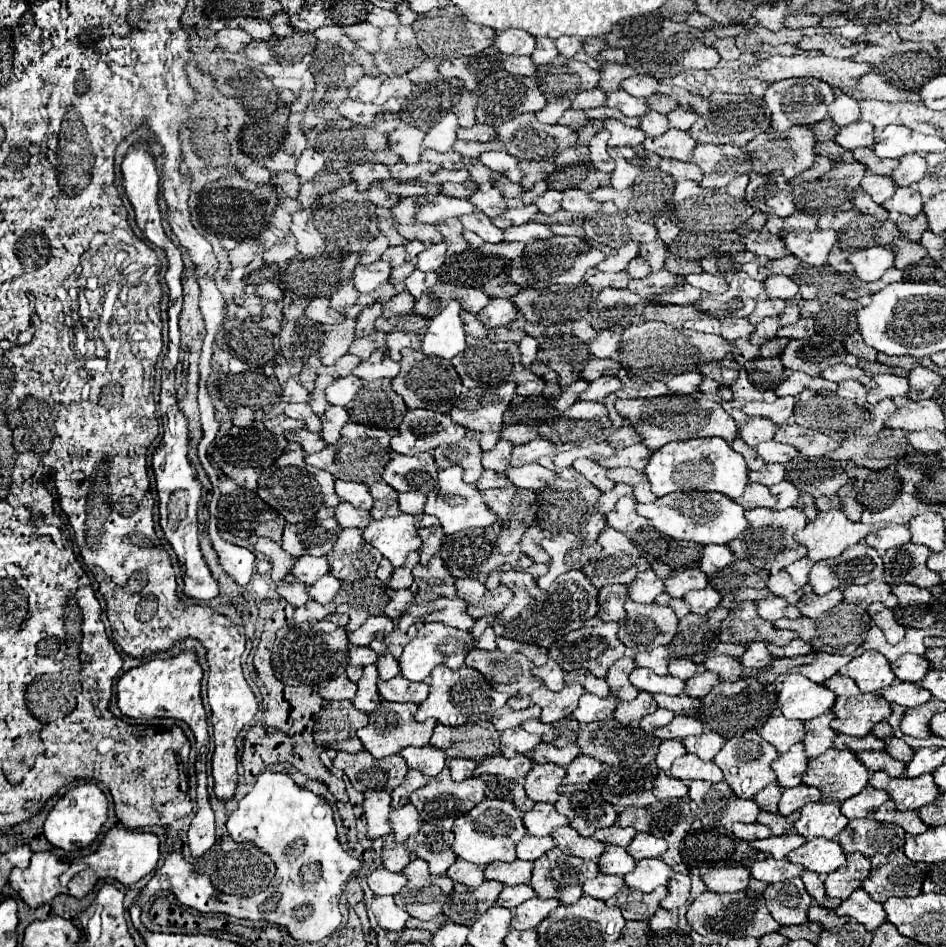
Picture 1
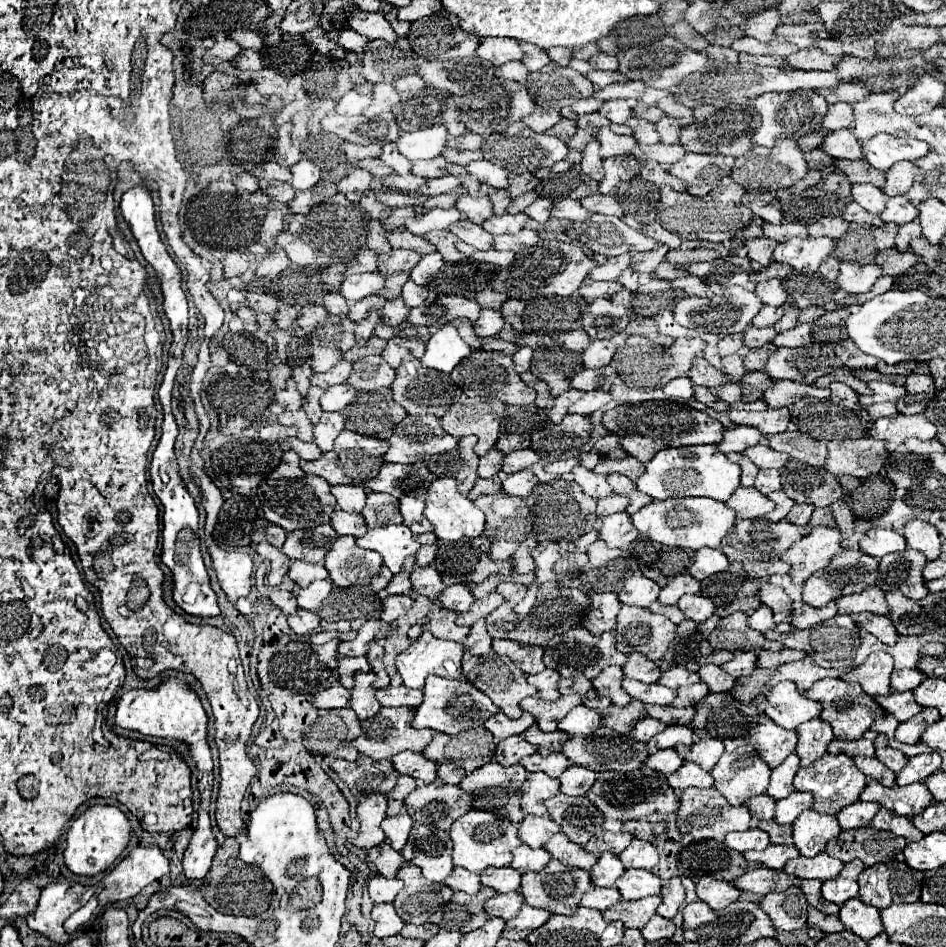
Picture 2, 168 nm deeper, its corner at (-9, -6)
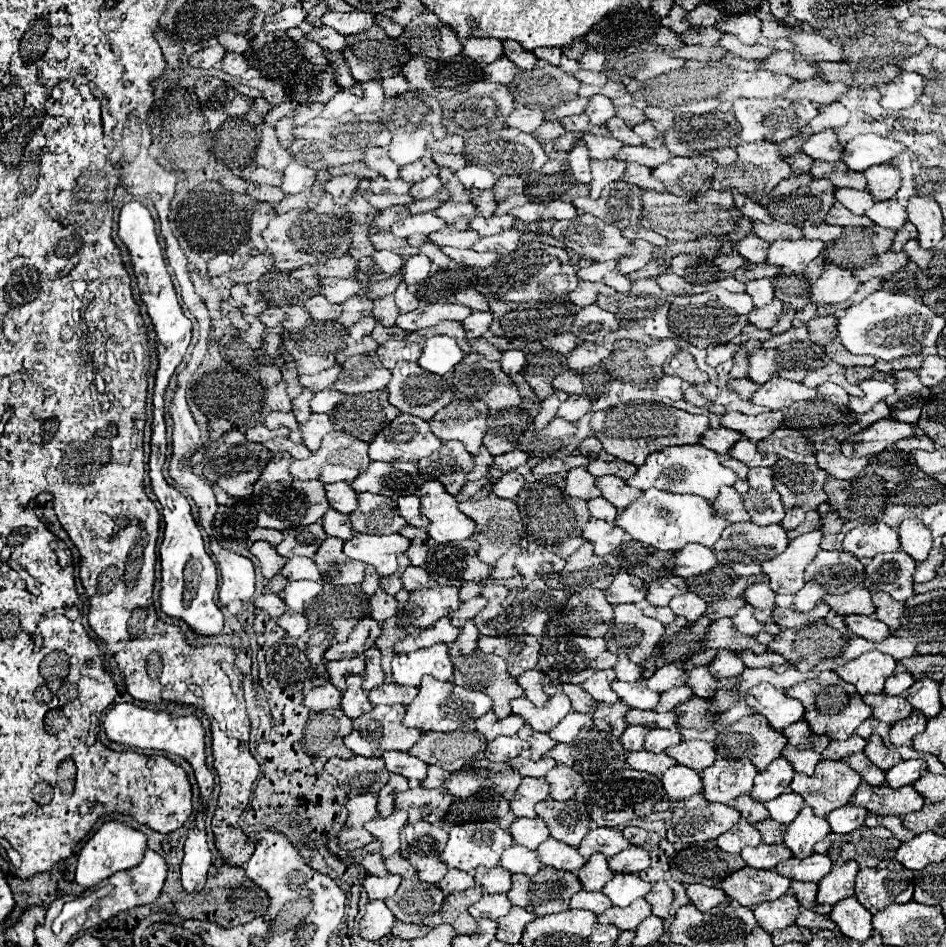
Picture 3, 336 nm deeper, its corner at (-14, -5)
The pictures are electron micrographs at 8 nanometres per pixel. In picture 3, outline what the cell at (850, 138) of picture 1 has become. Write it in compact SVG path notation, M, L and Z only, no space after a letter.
M822 130L812 134L800 148L806 156L822 162L838 162L842 156L842 148L832 130Z

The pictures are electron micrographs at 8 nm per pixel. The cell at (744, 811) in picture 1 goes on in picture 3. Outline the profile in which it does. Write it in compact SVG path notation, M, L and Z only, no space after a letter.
M702 794L672 802L670 810L672 822L666 832L666 840L670 844L716 840L740 820L740 814L734 812L732 806L708 802Z

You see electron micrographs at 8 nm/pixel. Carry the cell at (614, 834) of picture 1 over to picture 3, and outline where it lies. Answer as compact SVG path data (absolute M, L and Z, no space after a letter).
M590 828L590 832L582 838L582 842L578 844L578 852L584 856L584 858L590 858L592 854L600 852L604 854L606 858L612 858L614 854L626 850L630 846L628 840L622 838L622 834L618 830L612 830L612 828Z

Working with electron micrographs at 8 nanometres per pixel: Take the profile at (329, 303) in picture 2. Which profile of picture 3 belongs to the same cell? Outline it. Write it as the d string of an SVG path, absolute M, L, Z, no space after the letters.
M316 294L312 298L308 298L306 302L302 302L302 306L308 310L310 318L314 320L334 320L340 316L342 306L340 304L330 304L324 296Z

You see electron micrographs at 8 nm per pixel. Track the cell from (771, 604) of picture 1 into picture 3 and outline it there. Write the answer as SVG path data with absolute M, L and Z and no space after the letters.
M752 606L740 608L736 612L736 616L732 618L732 624L734 624L734 630L738 630L740 634L746 634L746 636L756 636L758 632L764 630L764 624L754 618L754 608Z

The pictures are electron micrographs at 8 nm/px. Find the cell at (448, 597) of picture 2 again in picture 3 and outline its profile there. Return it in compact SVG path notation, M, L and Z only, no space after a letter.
M432 586L432 588L420 588L410 592L408 600L398 606L396 618L398 624L408 628L428 628L442 616L452 614L458 610L458 588L454 586Z

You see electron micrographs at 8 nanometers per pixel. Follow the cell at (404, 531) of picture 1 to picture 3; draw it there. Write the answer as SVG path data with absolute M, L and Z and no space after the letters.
M356 534L352 540L344 542L344 552L348 558L360 560L376 568L380 576L390 576L396 572L398 554L406 552L410 540L400 534L388 536L370 536L370 534Z

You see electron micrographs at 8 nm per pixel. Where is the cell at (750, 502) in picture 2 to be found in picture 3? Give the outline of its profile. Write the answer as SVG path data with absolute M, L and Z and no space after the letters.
M732 486L720 488L718 496L712 504L714 504L714 508L718 508L718 512L722 512L722 516L726 516L726 522L730 522L730 524L750 520L748 512L742 504L742 496Z

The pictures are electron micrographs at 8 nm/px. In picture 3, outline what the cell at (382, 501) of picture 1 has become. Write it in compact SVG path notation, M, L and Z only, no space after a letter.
M372 492L358 494L358 508L350 514L352 530L362 534L394 534L406 520L398 514L396 502L386 496L376 496Z

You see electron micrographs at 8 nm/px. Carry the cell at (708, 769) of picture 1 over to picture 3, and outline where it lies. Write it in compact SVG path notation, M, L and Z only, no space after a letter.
M676 764L664 772L662 786L668 800L682 800L702 792L702 778L692 768Z

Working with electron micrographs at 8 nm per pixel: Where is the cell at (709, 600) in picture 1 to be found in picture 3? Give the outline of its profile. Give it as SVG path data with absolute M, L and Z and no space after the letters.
M692 592L674 596L674 600L670 600L668 606L676 616L684 616L688 622L696 622L706 612L706 602Z

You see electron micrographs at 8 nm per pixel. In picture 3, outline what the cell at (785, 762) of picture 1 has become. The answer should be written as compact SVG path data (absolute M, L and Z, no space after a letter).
M778 758L778 760L770 762L768 768L758 772L758 776L754 778L754 788L752 788L750 796L758 802L772 800L788 788L792 776L794 776L792 766L784 758Z

